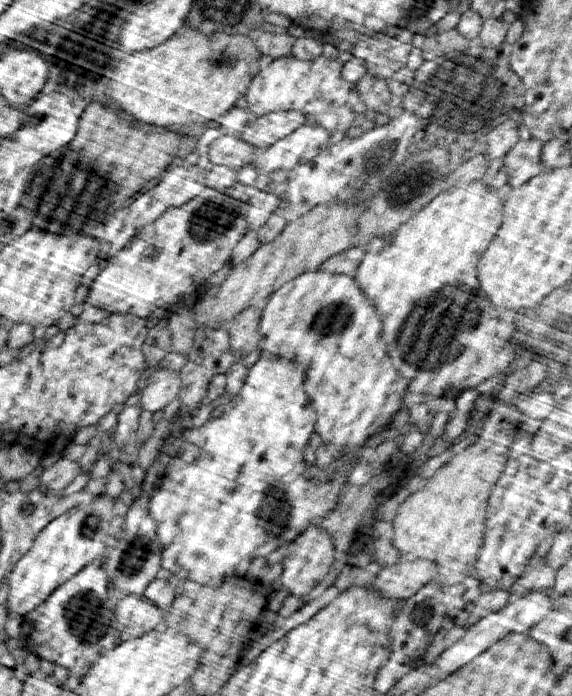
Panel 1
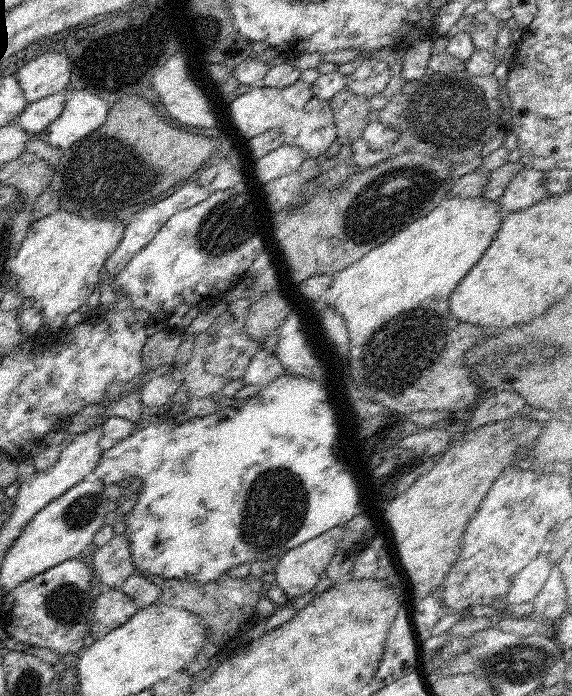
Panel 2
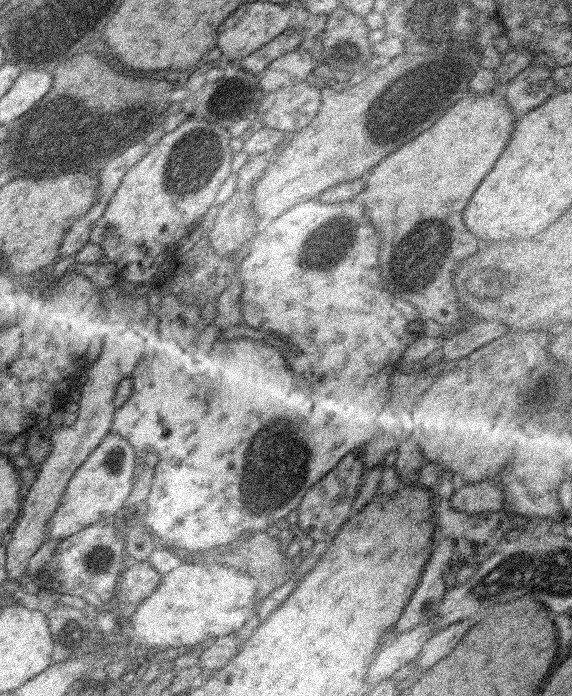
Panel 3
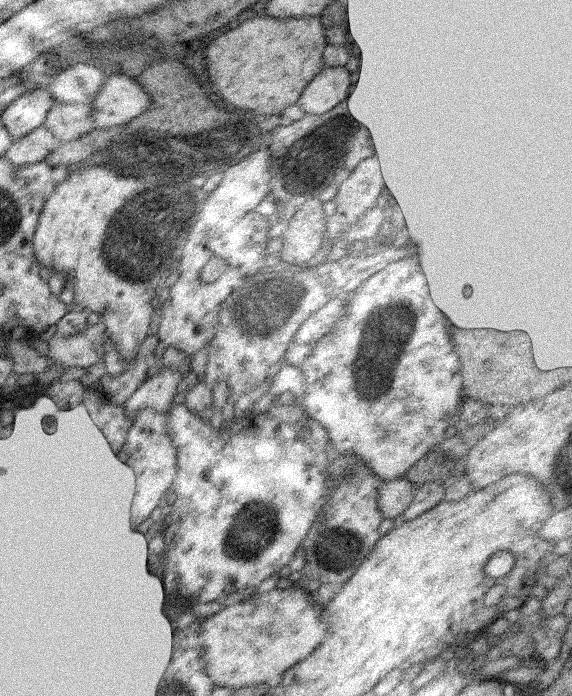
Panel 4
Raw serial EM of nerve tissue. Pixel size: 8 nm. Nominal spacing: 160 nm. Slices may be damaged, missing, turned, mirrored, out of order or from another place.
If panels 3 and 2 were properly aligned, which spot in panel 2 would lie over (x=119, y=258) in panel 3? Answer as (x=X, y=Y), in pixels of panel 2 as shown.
(x=156, y=308)

